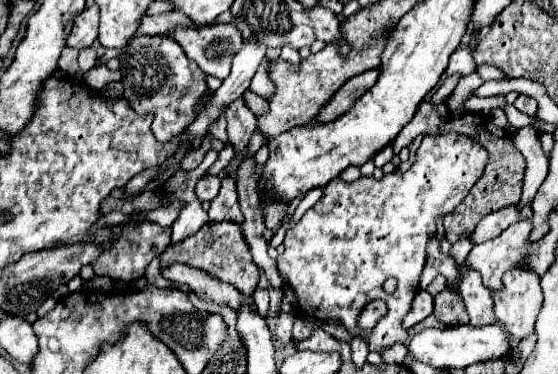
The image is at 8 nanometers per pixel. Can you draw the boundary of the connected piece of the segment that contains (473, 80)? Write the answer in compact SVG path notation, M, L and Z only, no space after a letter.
M469 74L469 76L463 76L459 80L459 84L455 86L451 94L451 98L447 100L447 106L450 110L459 110L463 112L464 104L468 98L483 84L484 80L479 74Z

